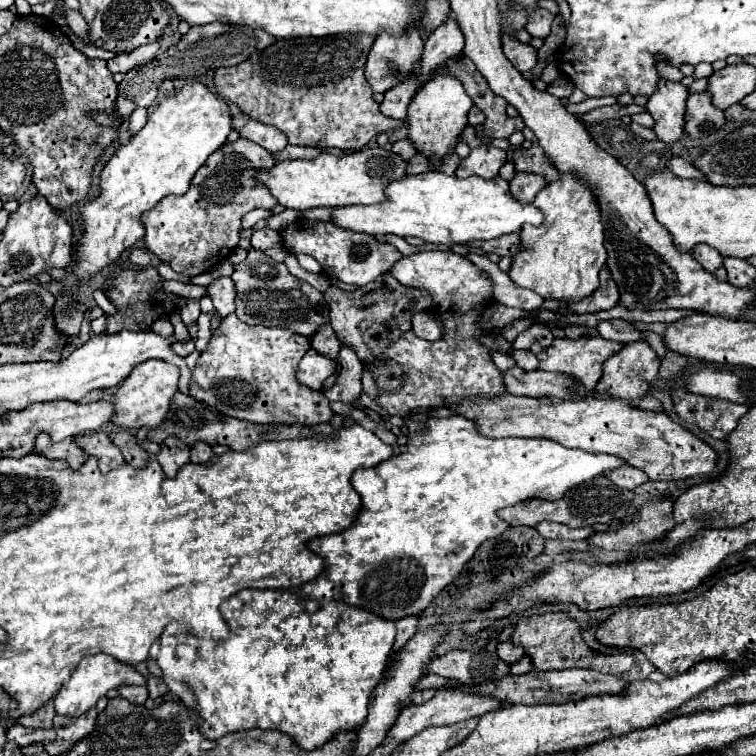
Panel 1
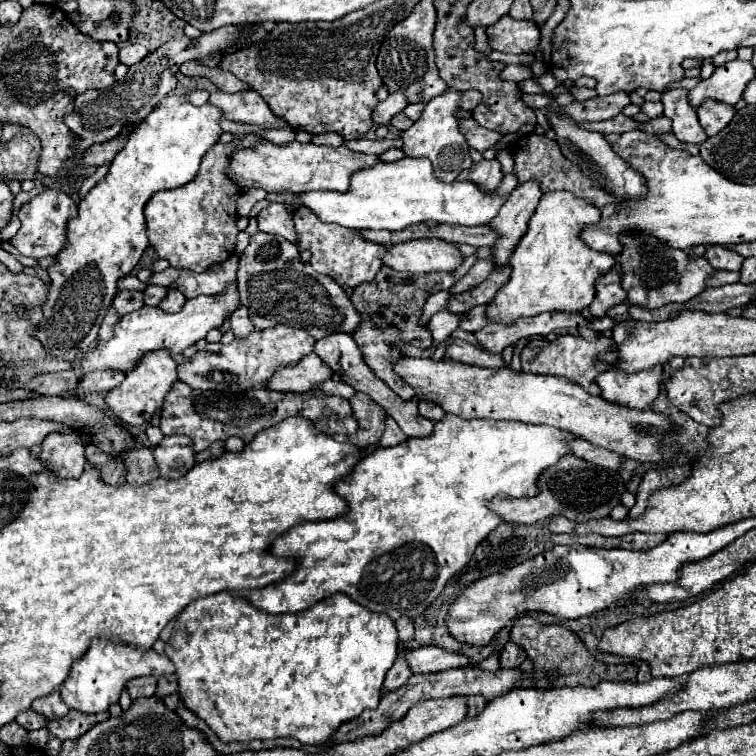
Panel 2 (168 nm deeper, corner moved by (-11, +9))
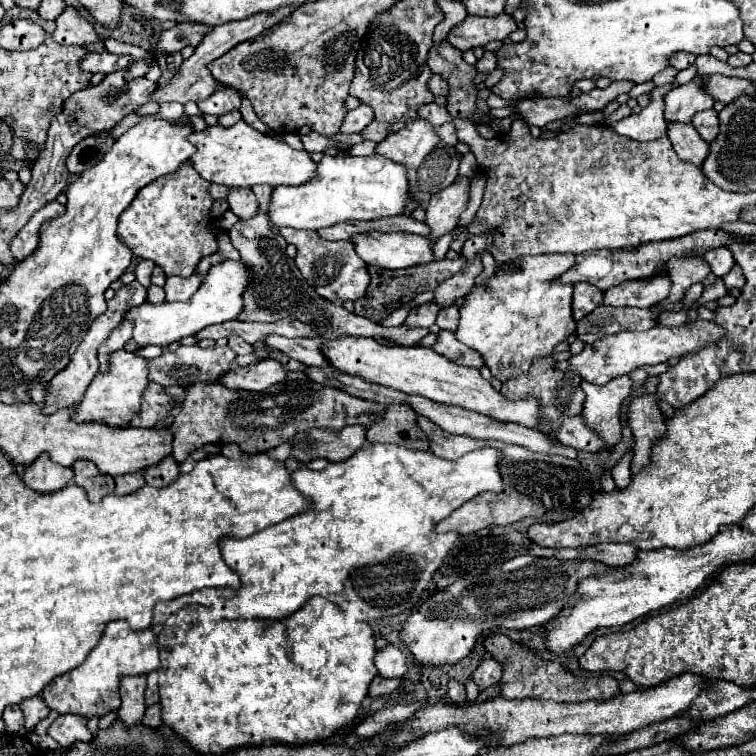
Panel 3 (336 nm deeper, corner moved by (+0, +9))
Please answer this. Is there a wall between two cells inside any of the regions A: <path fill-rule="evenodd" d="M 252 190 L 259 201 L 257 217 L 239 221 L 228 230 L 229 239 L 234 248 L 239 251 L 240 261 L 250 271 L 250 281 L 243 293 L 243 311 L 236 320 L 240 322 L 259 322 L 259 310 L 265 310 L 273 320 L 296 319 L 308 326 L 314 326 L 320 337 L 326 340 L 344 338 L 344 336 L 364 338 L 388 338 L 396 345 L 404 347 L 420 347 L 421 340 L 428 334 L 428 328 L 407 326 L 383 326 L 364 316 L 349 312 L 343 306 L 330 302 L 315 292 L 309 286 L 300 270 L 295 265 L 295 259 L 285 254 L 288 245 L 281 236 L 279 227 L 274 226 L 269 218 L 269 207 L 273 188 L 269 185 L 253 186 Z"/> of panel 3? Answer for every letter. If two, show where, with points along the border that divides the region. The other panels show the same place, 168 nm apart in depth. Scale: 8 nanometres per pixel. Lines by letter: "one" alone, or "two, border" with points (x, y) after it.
A: one

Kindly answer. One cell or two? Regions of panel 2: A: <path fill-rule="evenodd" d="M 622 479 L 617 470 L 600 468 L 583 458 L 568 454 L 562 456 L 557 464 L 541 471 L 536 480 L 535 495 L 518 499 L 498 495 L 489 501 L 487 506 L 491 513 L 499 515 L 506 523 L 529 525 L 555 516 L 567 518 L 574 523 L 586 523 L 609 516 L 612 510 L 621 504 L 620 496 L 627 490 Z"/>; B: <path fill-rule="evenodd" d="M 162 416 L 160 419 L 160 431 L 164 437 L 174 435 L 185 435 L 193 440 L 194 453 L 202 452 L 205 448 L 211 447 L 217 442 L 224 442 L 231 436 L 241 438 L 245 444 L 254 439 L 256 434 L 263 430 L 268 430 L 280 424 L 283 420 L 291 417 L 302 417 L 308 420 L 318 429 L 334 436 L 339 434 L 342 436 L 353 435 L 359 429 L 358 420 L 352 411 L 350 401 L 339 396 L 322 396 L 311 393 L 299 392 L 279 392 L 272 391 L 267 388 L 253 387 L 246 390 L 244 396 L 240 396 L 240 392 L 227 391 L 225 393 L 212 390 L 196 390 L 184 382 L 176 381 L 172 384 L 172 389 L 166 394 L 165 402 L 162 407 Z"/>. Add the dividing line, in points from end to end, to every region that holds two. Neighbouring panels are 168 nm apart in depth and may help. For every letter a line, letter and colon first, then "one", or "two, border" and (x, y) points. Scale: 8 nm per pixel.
A: one
B: one

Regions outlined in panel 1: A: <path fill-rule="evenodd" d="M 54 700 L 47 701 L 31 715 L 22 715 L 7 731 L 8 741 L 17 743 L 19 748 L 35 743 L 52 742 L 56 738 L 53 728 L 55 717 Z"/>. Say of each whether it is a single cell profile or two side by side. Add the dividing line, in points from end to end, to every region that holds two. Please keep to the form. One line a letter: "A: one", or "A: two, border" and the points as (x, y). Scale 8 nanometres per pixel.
A: two, border (16, 721), (25, 726), (52, 727)

